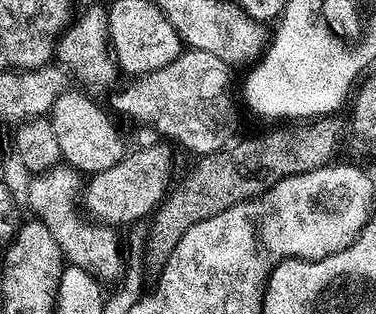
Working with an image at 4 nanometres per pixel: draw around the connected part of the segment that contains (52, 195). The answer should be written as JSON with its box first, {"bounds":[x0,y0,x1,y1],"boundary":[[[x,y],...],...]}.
{"bounds":[26,165,124,281],"boundary":[[[59,165],[50,172],[35,175],[29,180],[30,192],[26,199],[30,202],[33,218],[48,225],[48,233],[56,237],[56,245],[60,245],[65,262],[71,267],[79,267],[94,276],[99,281],[115,280],[124,269],[122,253],[118,249],[118,239],[115,228],[93,225],[85,221],[81,223],[74,212],[74,203],[80,199],[80,175],[69,165]]]}

